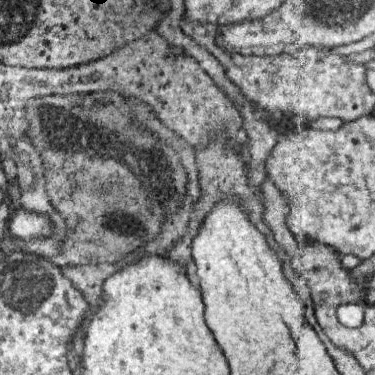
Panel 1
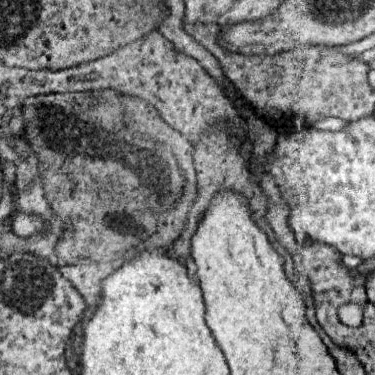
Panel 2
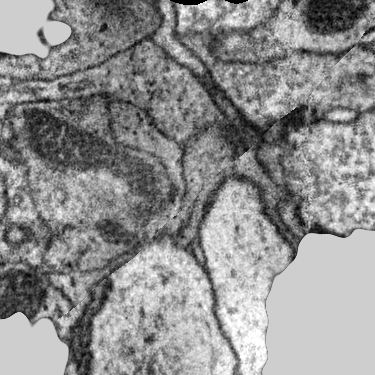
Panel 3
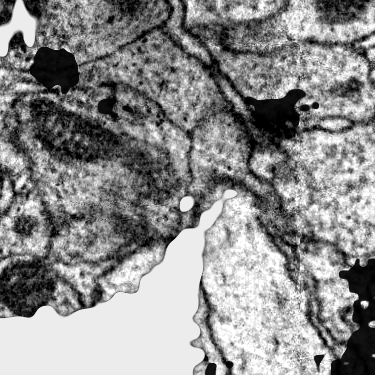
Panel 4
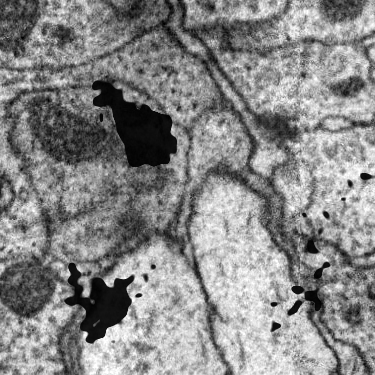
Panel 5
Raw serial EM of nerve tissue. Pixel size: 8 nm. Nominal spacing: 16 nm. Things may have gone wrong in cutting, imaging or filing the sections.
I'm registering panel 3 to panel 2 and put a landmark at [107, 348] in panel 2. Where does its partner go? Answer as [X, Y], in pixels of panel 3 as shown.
[115, 339]

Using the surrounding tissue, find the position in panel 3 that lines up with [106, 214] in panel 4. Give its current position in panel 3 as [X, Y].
[98, 223]

